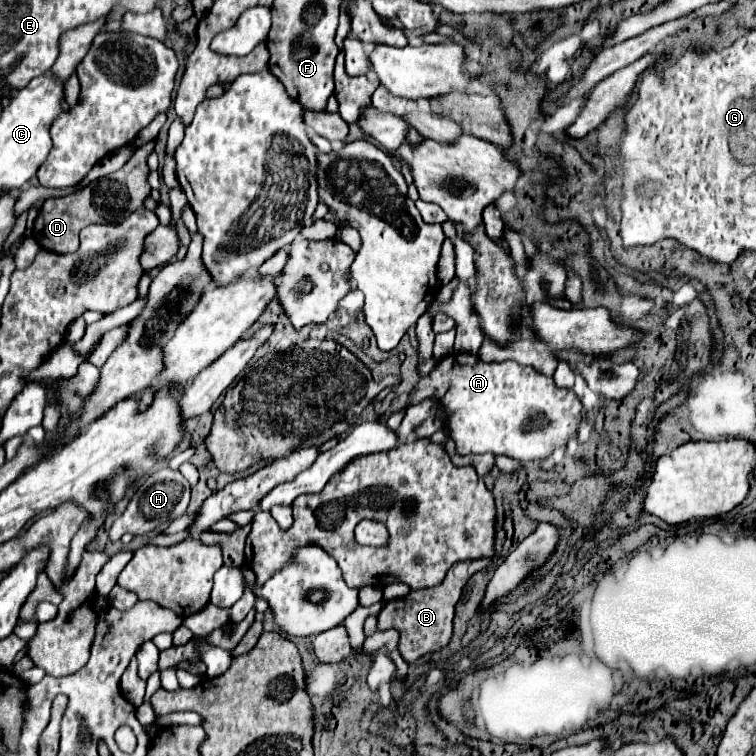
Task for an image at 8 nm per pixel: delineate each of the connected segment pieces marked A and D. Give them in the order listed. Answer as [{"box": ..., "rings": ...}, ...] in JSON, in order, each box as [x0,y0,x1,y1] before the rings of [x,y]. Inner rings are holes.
[{"box":[406,353,582,461],"rings":[[[450,353],[438,361],[438,365],[418,379],[414,389],[408,395],[406,405],[418,405],[424,399],[432,399],[438,407],[446,409],[446,433],[456,443],[458,455],[468,453],[492,453],[492,455],[506,455],[516,461],[538,461],[548,457],[558,445],[560,439],[570,439],[578,433],[582,423],[582,403],[570,389],[558,389],[552,377],[546,377],[532,367],[524,367],[516,361],[502,361],[502,363],[484,363],[478,355],[466,353]]]},{"box":[34,139,156,253],"rings":[[[156,139],[138,147],[136,153],[132,155],[132,159],[118,173],[102,177],[78,193],[46,199],[46,203],[42,205],[42,209],[34,221],[34,239],[44,249],[52,249],[56,253],[76,251],[78,249],[78,231],[82,227],[92,225],[92,223],[98,223],[98,225],[116,223],[118,215],[132,213],[138,207],[142,207],[144,199],[150,195],[150,185],[146,181],[146,175],[150,169],[146,165],[146,157],[154,151],[154,145],[156,145]]]}]

